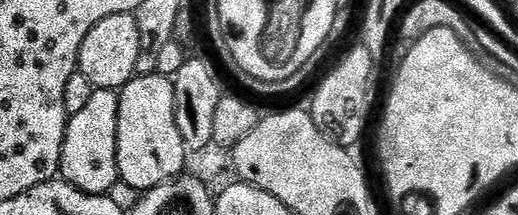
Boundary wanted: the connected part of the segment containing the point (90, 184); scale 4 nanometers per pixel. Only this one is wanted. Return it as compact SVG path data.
M93 89L82 111L71 114L62 143L59 176L83 193L111 194L120 180L118 171L118 103L120 94L114 89Z

